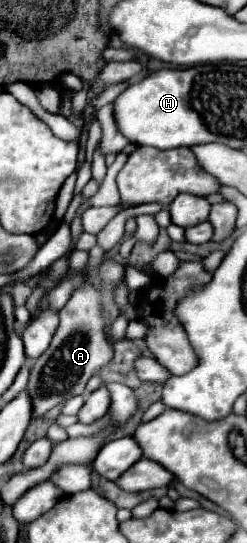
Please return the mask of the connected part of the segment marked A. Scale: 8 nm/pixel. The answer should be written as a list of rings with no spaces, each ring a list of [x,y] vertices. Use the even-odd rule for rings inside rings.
[[[106,258],[100,266],[102,292],[98,292],[90,280],[82,290],[76,290],[70,302],[60,310],[60,326],[48,346],[48,350],[32,364],[26,392],[32,402],[32,418],[44,416],[50,408],[64,404],[66,400],[84,394],[86,382],[112,358],[112,348],[106,340],[104,328],[120,314],[114,306],[114,294],[110,294],[110,282],[118,282],[124,276],[124,266],[112,258]]]

